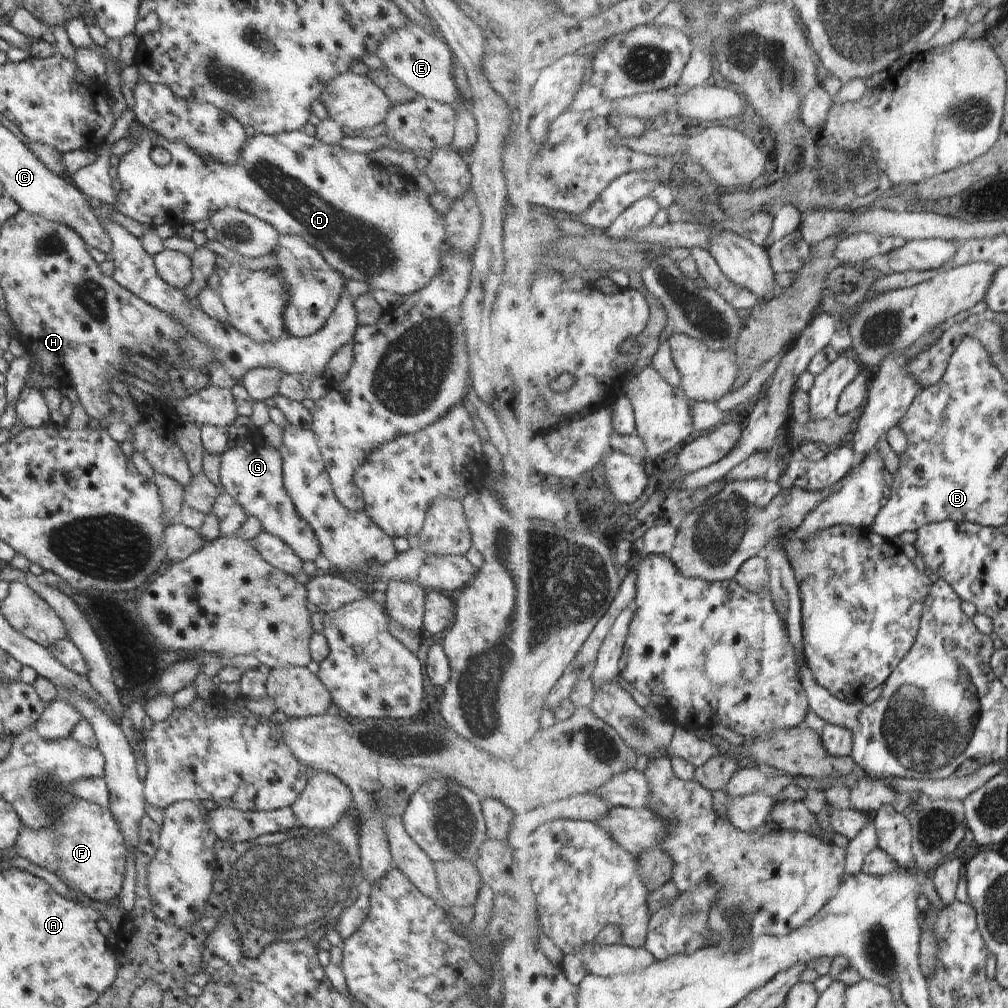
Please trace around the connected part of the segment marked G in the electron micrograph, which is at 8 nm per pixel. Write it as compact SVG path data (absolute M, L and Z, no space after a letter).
M260 430L249 435L242 446L228 448L221 456L221 490L228 493L252 516L256 516L267 533L283 540L301 561L313 562L321 548L312 527L299 515L283 483L281 454L264 442Z

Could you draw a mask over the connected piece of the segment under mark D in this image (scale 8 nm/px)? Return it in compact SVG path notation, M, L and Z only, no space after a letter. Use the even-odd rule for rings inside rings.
M138 120L131 123L128 133L133 149L120 157L118 164L118 181L121 183L121 190L118 191L116 210L140 222L146 227L153 227L160 224L170 224L174 228L180 228L186 224L194 224L198 220L207 222L208 215L212 211L223 209L224 207L239 208L245 213L254 215L261 221L271 224L282 235L296 235L300 239L307 242L311 247L316 248L321 256L334 270L337 270L346 280L358 281L360 284L366 283L370 288L382 289L397 295L411 295L412 293L422 290L430 284L433 276L441 267L441 259L444 255L452 252L453 246L447 239L447 228L444 215L436 211L430 204L430 196L418 185L414 178L398 173L391 173L378 163L368 158L367 155L350 152L340 145L327 145L320 142L316 137L309 136L303 131L281 132L279 135L265 135L257 133L254 138L248 138L244 145L243 151L240 153L239 161L235 165L224 164L216 161L207 161L205 158L198 156L192 149L189 149L181 141L169 141L163 136L157 135L156 132L150 131L149 128L142 126ZM156 146L161 146L164 150L168 150L171 156L170 163L164 166L157 165L152 161L150 152Z

